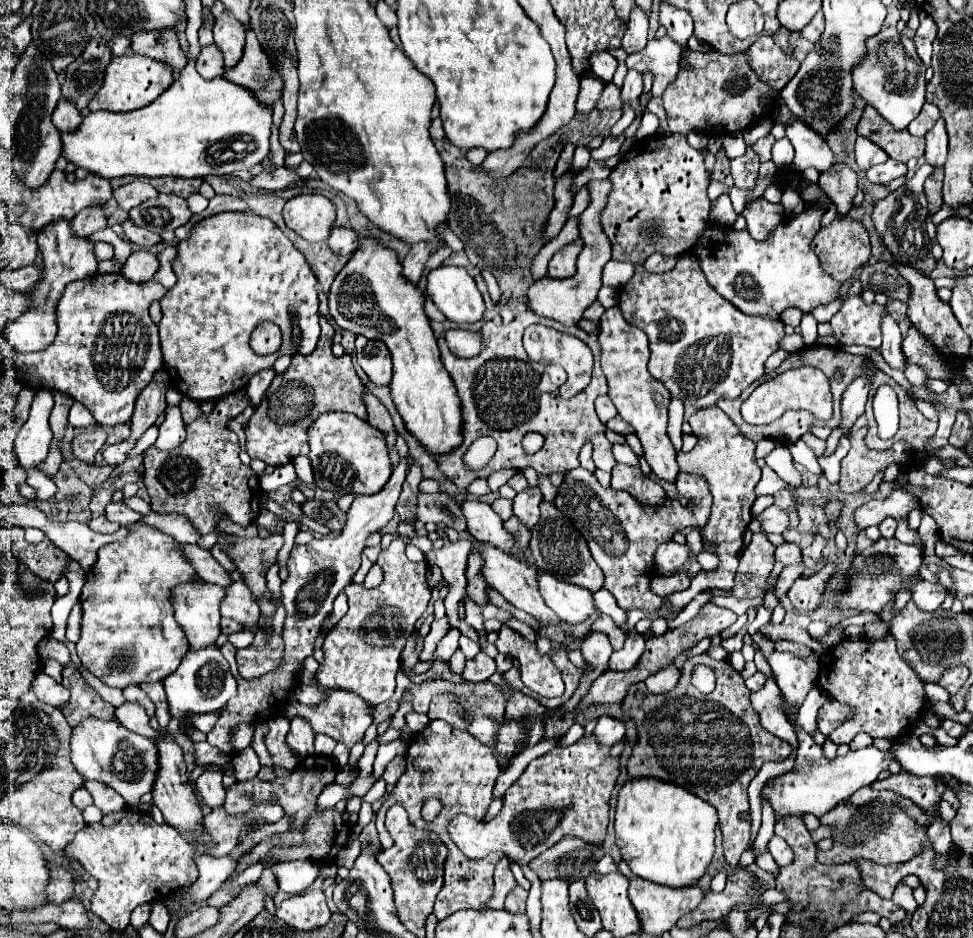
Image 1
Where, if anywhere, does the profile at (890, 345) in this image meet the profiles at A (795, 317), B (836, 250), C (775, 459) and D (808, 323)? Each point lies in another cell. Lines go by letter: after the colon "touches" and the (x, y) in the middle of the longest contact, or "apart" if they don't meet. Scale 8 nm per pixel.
A: apart
B: apart
C: apart
D: apart

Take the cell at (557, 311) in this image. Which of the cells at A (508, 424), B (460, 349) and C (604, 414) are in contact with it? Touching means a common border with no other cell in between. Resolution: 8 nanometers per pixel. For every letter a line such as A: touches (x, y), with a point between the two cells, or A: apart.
A: touches (551, 318)
B: apart
C: apart

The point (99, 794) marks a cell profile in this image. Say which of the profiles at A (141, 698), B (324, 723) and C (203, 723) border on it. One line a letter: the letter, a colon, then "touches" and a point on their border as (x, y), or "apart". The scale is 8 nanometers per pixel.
A: apart
B: apart
C: apart

